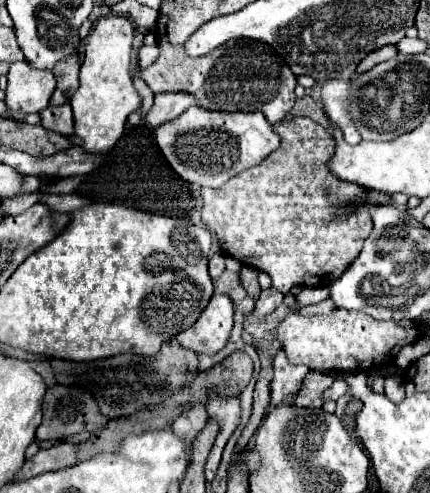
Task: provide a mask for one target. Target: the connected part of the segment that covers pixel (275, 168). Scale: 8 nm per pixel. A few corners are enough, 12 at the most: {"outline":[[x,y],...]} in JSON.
{"outline":[[281,120],[281,146],[201,218],[279,292],[329,286],[391,194],[337,180],[335,140]]}

